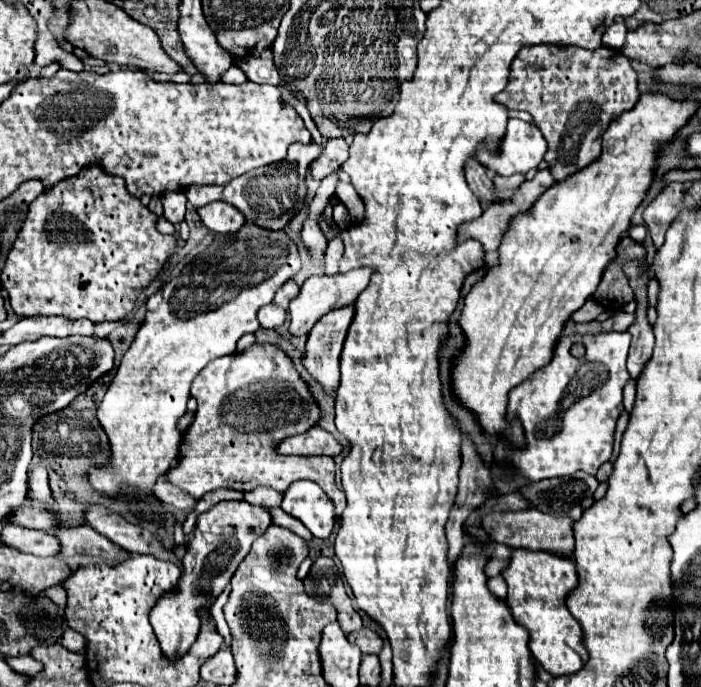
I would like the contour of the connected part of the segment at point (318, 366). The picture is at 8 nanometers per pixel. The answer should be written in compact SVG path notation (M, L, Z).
M354 305L334 309L320 317L312 331L308 333L304 365L306 369L332 393L340 383L340 351L348 333L348 327L354 319Z

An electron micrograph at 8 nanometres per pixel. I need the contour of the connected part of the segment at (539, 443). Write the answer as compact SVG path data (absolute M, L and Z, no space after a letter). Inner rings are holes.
M596 333L596 335L568 335L562 337L554 349L554 359L550 365L538 369L526 381L516 385L510 391L508 417L520 419L526 433L526 449L510 449L506 441L498 441L494 447L494 459L524 473L530 481L552 479L552 477L572 477L576 471L584 471L588 475L596 475L598 467L604 465L612 455L614 427L624 411L622 405L622 389L630 381L630 373L626 369L626 357L630 349L630 333ZM572 345L584 345L584 357L574 357L570 353Z

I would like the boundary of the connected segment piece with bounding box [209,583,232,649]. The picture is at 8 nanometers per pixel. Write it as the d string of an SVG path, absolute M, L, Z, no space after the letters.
M229 583L209 609L210 617L215 623L217 631L224 637L224 643L227 649L230 649L231 647L232 636L224 618L223 607L228 601L230 591L231 585Z

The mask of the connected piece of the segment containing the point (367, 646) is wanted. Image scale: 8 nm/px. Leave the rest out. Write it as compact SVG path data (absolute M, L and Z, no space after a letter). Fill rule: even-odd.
M362 627L358 631L348 633L348 641L354 643L354 645L358 645L362 653L374 653L374 655L378 655L380 649L382 649L382 645L384 645L382 639L380 639L380 635L374 629L370 629L370 627Z

